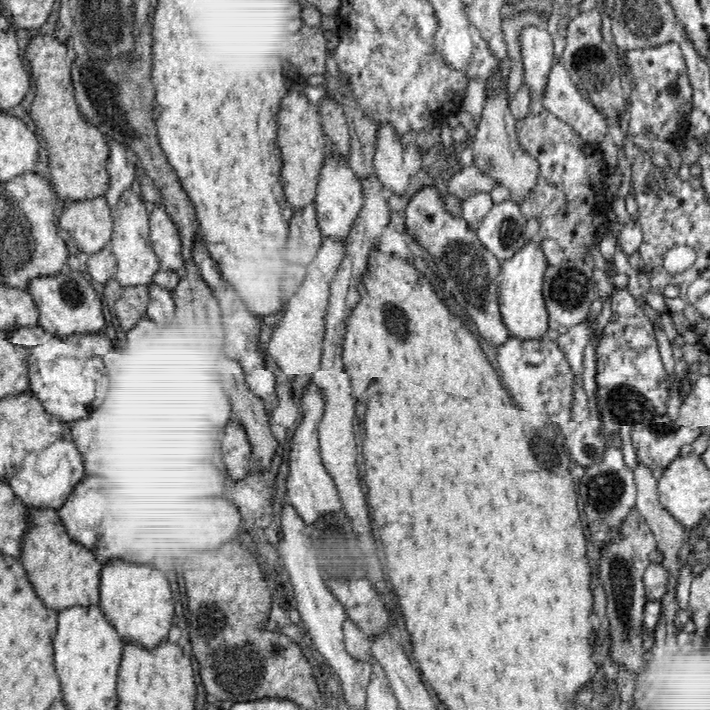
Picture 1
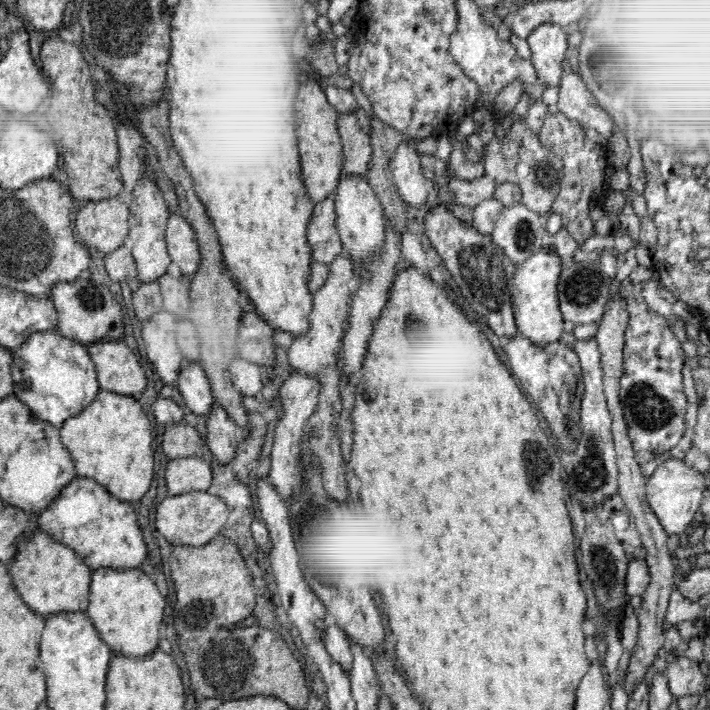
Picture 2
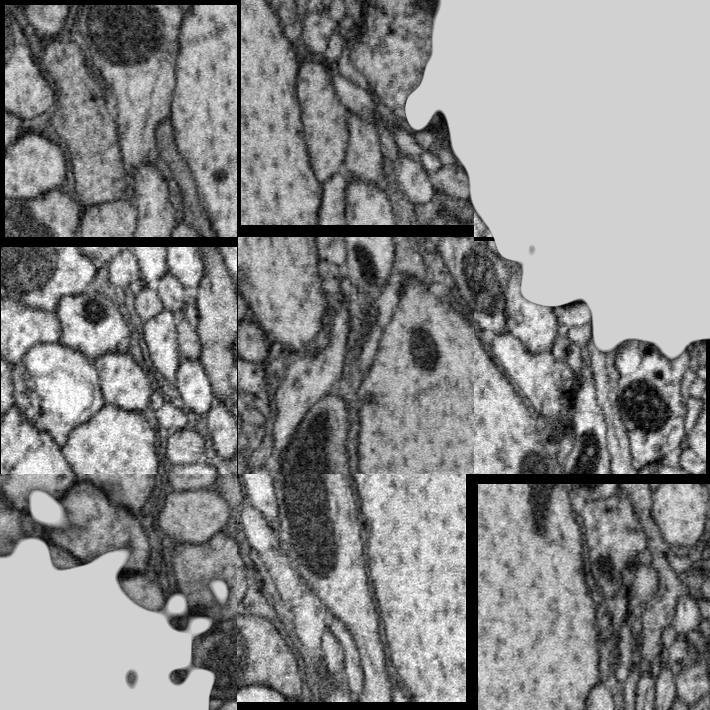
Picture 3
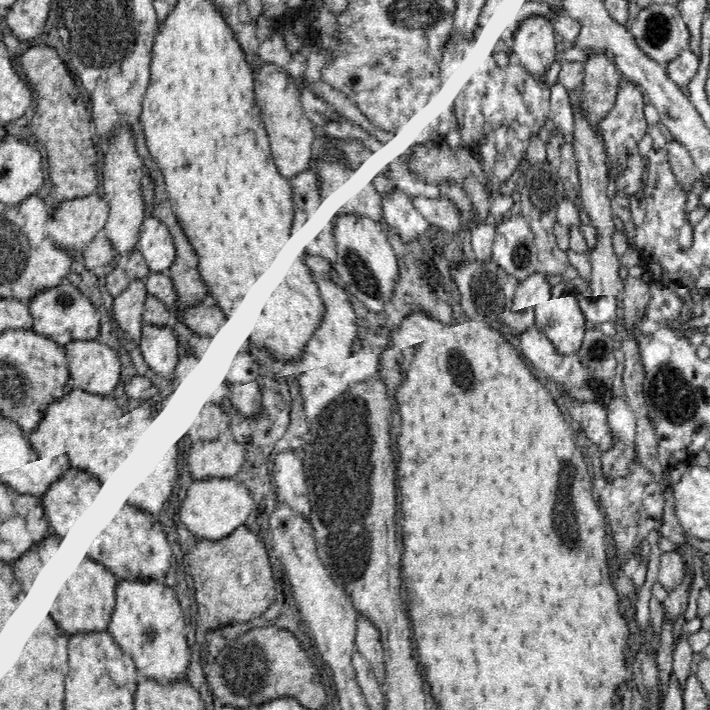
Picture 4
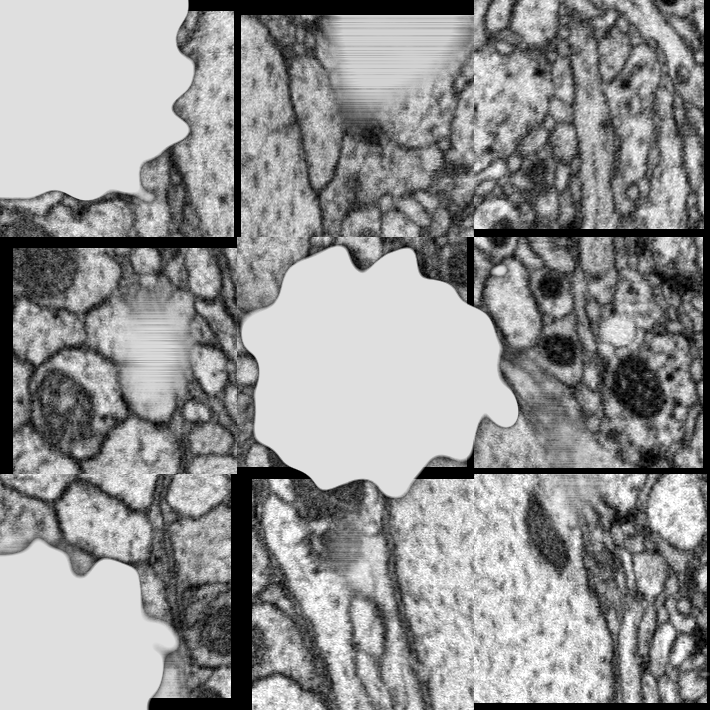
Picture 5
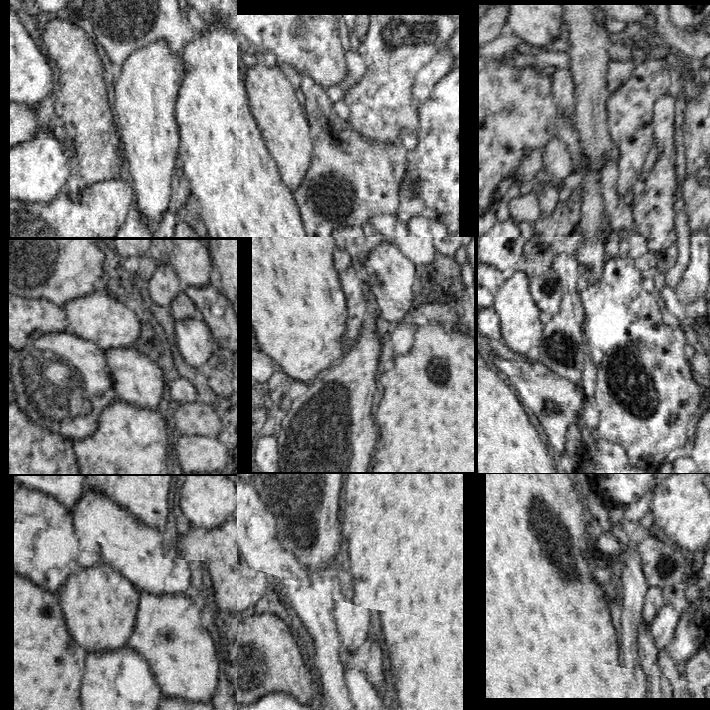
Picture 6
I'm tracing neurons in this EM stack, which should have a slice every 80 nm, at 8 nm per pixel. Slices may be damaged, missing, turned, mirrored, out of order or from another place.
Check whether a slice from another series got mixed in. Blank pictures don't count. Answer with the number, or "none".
none

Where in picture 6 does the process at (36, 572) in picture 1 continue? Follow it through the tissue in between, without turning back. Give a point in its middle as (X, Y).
(101, 608)

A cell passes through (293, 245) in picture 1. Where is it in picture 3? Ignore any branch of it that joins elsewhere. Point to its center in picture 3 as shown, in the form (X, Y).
(331, 245)

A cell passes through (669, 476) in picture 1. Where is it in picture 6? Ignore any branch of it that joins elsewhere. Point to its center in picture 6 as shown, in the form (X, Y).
(682, 505)

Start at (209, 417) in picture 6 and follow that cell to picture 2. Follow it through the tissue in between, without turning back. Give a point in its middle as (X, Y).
(180, 441)

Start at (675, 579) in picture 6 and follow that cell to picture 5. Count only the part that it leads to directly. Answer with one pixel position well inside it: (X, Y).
(650, 571)

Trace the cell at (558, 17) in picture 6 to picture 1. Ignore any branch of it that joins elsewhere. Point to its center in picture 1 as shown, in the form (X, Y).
(537, 47)

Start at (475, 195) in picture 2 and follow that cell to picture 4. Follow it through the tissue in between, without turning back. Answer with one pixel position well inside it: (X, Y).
(444, 213)

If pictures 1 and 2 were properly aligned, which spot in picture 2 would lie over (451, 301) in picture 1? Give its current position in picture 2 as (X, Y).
(466, 303)

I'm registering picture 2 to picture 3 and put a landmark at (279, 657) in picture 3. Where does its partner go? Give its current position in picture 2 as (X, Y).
(287, 666)

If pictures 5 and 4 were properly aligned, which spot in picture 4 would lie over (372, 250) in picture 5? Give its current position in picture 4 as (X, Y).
(390, 267)

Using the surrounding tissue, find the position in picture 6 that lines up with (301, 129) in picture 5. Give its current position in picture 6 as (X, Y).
(268, 141)

